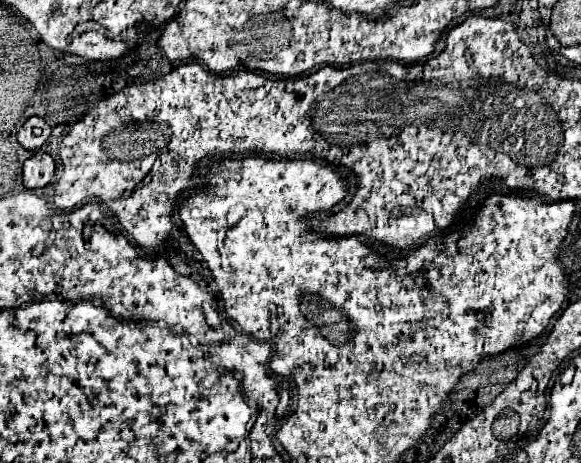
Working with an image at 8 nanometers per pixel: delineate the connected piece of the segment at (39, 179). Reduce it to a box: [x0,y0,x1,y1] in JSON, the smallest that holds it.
[24,152,54,190]

